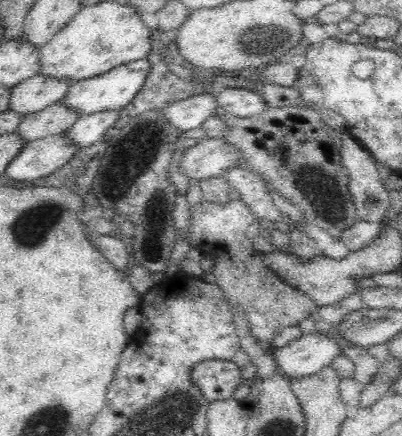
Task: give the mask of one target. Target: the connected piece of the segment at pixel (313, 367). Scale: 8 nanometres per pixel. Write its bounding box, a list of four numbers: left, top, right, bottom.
[270,332,341,378]

